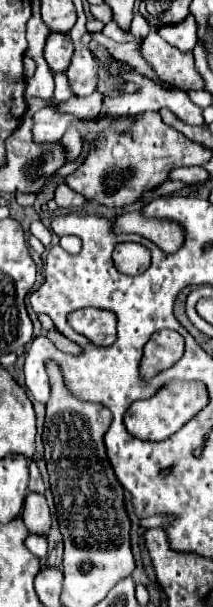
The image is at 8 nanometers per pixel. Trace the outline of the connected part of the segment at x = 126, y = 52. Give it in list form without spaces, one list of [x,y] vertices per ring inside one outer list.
[[[101,32],[90,33],[90,35],[93,40],[105,47],[112,57],[125,61],[125,63],[131,65],[139,75],[151,79],[153,83],[157,83],[157,85],[163,87],[163,89],[177,89],[175,85],[167,85],[165,81],[161,81],[161,79],[157,77],[157,73],[151,69],[151,65],[143,59],[143,55],[141,55],[141,43],[139,43],[139,41],[133,41],[133,43],[118,43],[104,36]]]

